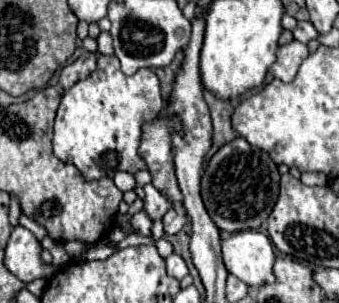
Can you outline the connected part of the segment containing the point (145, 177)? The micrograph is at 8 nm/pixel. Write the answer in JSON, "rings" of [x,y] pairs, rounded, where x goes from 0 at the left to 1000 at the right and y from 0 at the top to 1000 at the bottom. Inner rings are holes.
{"rings":[[[422,561],[422,564],[404,568],[395,578],[395,584],[401,591],[401,617],[395,627],[398,627],[401,640],[407,644],[407,650],[425,653],[428,640],[425,640],[422,617],[431,607],[442,604],[448,581],[440,564]]]}

